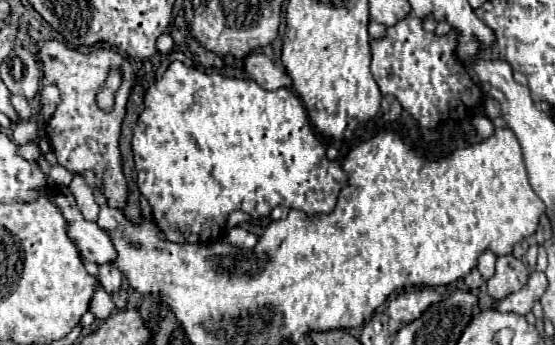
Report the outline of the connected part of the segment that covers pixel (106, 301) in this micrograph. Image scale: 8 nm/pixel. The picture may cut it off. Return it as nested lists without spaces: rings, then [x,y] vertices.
[[[96,285],[96,293],[94,293],[94,297],[96,297],[96,303],[94,303],[94,307],[92,307],[92,313],[94,313],[98,319],[106,319],[106,317],[110,317],[114,305],[112,305],[112,301],[110,301],[112,297],[102,289],[102,285]]]

